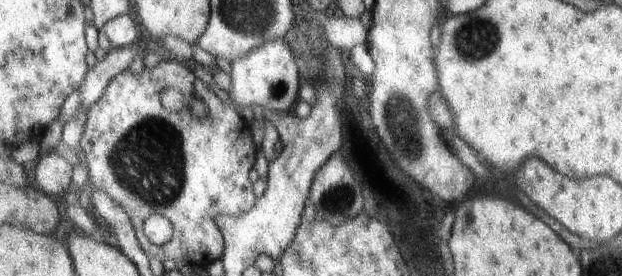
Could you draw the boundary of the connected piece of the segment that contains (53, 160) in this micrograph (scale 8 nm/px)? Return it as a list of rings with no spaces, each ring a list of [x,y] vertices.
[[[54,151],[40,157],[36,166],[36,180],[40,188],[49,194],[64,195],[73,183],[73,166]]]

